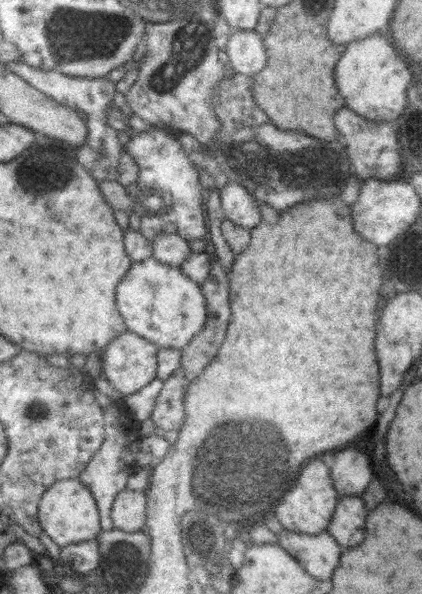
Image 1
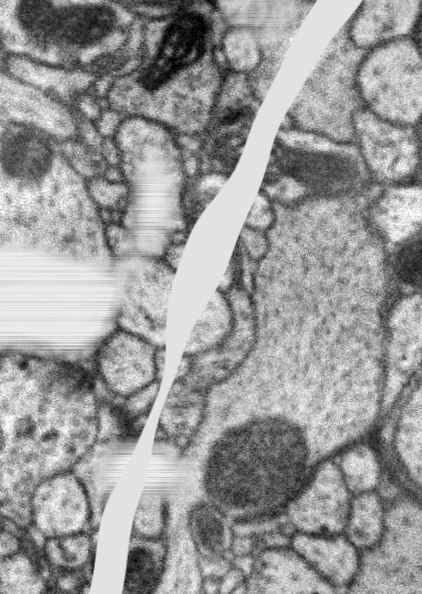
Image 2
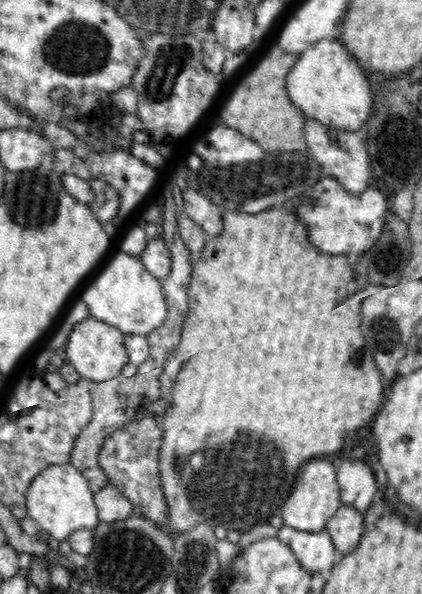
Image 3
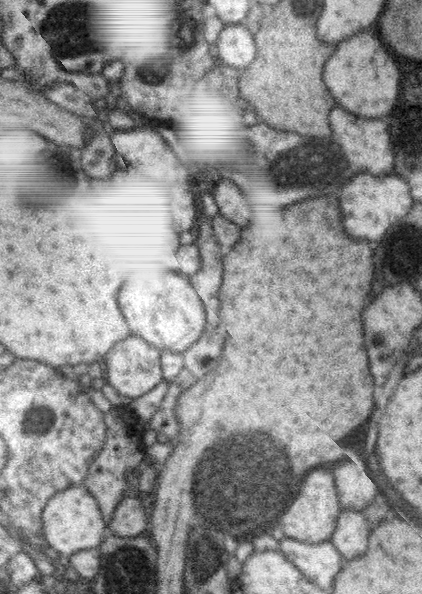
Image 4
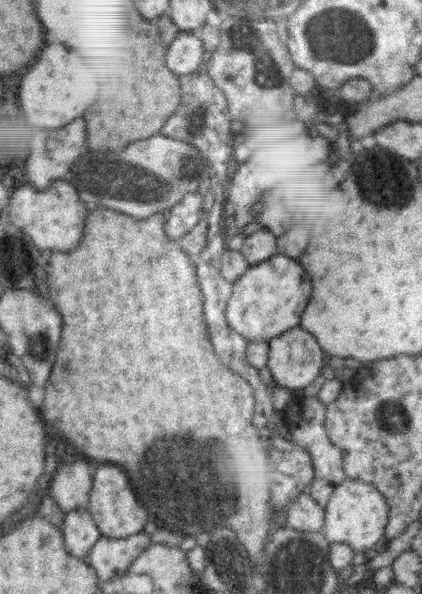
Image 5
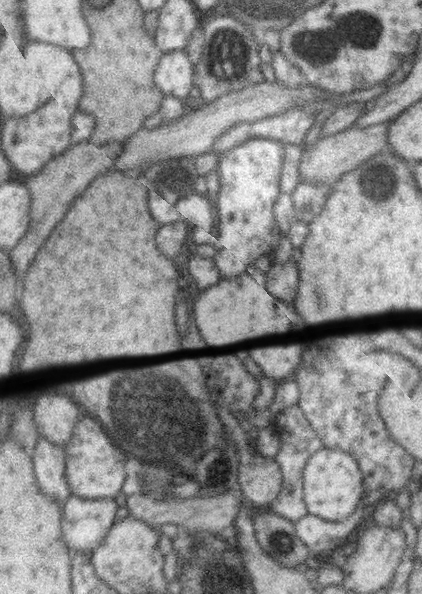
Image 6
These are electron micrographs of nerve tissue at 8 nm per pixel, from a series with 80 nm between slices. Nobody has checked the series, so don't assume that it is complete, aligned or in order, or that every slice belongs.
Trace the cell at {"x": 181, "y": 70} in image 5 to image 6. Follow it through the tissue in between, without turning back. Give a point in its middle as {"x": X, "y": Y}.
{"x": 173, "y": 75}

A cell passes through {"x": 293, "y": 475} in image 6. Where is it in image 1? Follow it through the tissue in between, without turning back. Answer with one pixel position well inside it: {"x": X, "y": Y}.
{"x": 106, "y": 475}

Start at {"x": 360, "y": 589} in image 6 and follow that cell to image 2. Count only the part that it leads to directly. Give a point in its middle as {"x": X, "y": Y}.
{"x": 20, "y": 585}

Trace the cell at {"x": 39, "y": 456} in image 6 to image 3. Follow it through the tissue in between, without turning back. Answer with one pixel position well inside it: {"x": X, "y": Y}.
{"x": 346, "y": 527}

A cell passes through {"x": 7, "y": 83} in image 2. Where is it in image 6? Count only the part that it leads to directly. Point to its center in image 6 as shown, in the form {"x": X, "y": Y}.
{"x": 324, "y": 162}

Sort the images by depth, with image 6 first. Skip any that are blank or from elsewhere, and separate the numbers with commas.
6, 2, 1, 4, 5, 3

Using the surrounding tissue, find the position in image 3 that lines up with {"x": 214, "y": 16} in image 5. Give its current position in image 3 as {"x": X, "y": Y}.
{"x": 214, "y": 35}

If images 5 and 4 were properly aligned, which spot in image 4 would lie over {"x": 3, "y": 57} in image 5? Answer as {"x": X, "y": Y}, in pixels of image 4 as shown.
{"x": 413, "y": 50}

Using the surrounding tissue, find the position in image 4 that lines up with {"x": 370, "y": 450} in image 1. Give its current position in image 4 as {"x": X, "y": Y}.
{"x": 365, "y": 443}

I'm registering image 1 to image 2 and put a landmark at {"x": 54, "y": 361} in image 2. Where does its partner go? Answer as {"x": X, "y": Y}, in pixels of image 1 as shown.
{"x": 66, "y": 366}

